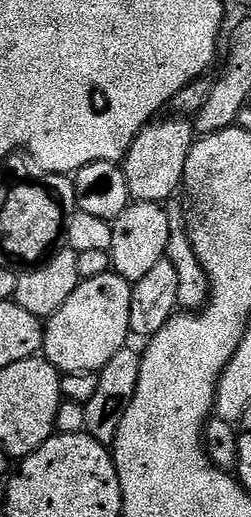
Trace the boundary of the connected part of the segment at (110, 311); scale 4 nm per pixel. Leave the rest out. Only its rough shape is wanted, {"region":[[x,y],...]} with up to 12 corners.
{"region":[[81,281],[44,324],[59,373],[101,372],[131,339],[131,281]]}

